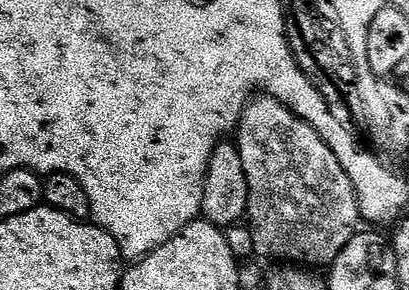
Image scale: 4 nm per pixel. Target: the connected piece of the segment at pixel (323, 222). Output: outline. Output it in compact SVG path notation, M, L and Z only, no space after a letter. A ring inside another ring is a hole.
M257 96L249 100L238 126L240 158L246 162L248 183L254 196L250 201L251 216L260 217L260 226L252 237L252 245L264 257L301 267L331 266L337 255L356 236L362 225L354 187L342 171L342 163L327 143L299 117L275 97Z

